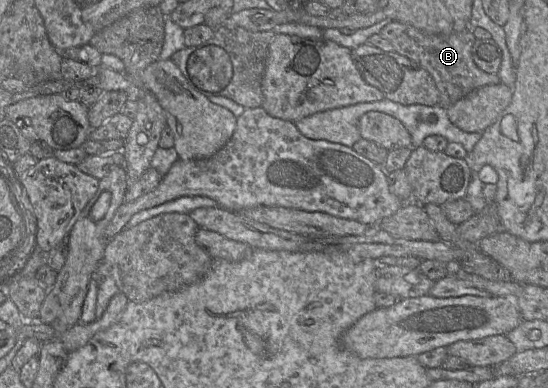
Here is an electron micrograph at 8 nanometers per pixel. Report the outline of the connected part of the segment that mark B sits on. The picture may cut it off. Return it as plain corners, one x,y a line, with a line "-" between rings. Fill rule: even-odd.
392,21
384,26
379,34
392,44
396,53
417,63
431,75
440,94
438,106
446,110
477,88
501,83
497,74
484,72
473,61
472,46
475,37
471,29
441,35

